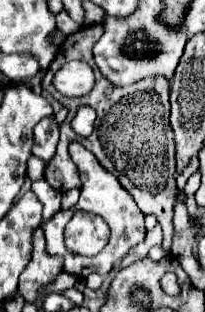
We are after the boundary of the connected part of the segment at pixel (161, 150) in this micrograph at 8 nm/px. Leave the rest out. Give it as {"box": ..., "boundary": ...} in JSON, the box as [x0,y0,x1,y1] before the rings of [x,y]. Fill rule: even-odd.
{"box":[42,23,176,249],"boundary":[[[100,23],[94,25],[84,25],[78,33],[70,35],[64,39],[64,43],[58,49],[56,59],[50,63],[42,87],[46,91],[50,91],[66,109],[68,109],[68,117],[66,121],[60,125],[60,143],[56,149],[56,155],[52,161],[46,163],[44,169],[44,179],[58,191],[66,191],[72,187],[80,187],[80,179],[78,179],[78,169],[68,153],[68,145],[72,141],[78,141],[78,135],[72,131],[70,121],[76,113],[76,107],[80,105],[90,105],[96,109],[98,117],[96,117],[96,127],[94,133],[90,137],[80,137],[80,143],[84,143],[86,149],[90,149],[100,165],[104,169],[110,169],[110,173],[116,175],[116,179],[122,183],[122,187],[126,191],[130,191],[130,195],[134,197],[136,205],[142,209],[142,213],[154,213],[158,217],[158,223],[162,225],[164,231],[164,247],[170,249],[170,241],[172,241],[172,207],[174,207],[174,193],[176,193],[176,163],[174,163],[174,135],[170,131],[170,81],[166,77],[146,77],[140,79],[138,83],[126,85],[126,87],[112,87],[108,81],[104,81],[104,77],[100,75],[100,71],[94,67],[94,61],[90,59],[90,51],[92,45],[102,37],[104,29]],[[72,59],[80,59],[86,61],[96,75],[96,85],[94,89],[84,95],[84,97],[76,97],[76,99],[68,99],[62,97],[56,87],[52,85],[52,77],[54,73],[68,61]]]}

